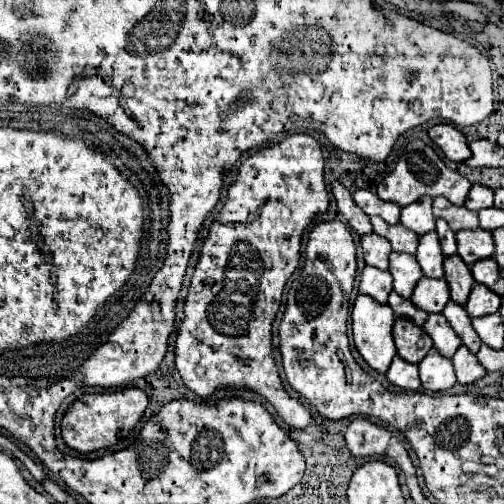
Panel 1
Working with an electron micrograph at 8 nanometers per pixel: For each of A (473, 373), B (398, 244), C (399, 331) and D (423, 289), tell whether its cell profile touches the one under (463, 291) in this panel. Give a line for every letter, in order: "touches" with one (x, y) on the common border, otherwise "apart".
A: apart
B: apart
C: apart
D: touches (449, 287)

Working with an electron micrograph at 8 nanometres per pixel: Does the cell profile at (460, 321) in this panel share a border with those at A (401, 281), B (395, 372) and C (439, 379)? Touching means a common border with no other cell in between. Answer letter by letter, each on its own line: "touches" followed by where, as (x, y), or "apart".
A: apart
B: apart
C: apart

